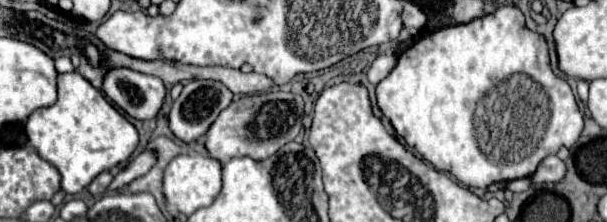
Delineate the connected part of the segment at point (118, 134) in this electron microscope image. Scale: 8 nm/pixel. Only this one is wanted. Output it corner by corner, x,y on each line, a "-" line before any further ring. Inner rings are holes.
78,71
58,73
58,101
50,107
36,109
28,117
26,135
28,135
28,141
34,145
34,149
38,151
38,155
58,169
62,177
62,191
70,195
86,189
98,173
108,171
118,163
124,163
138,145
138,131
134,129
134,125
126,117
122,117
98,89
86,83
86,79
78,75

